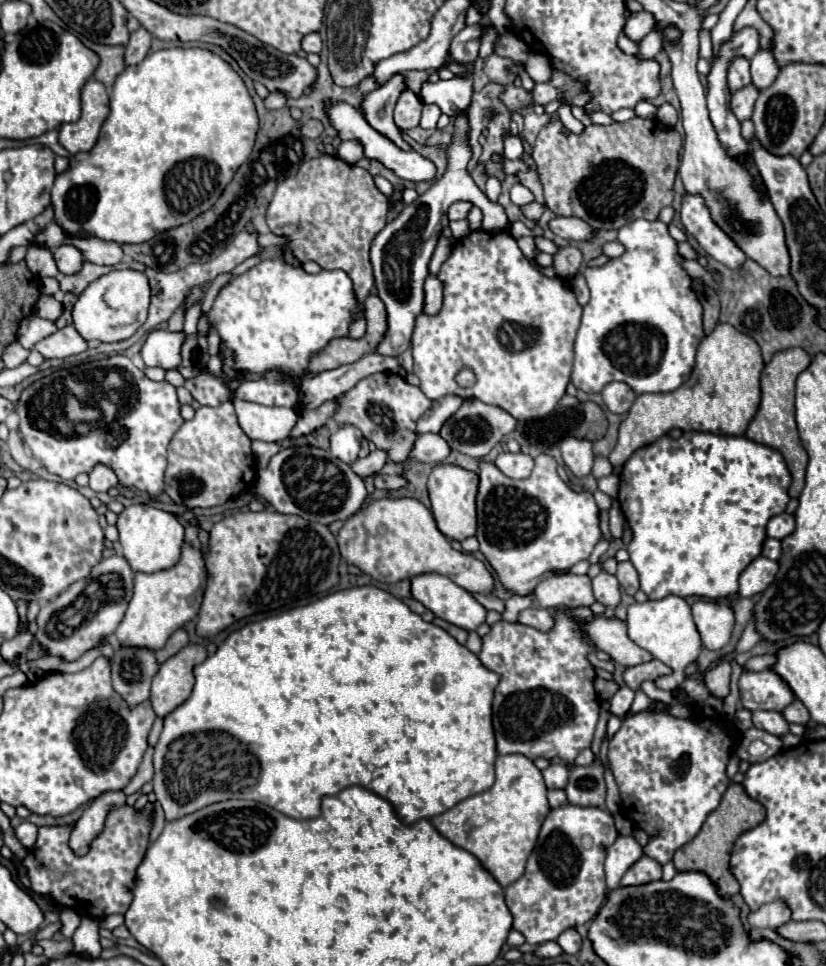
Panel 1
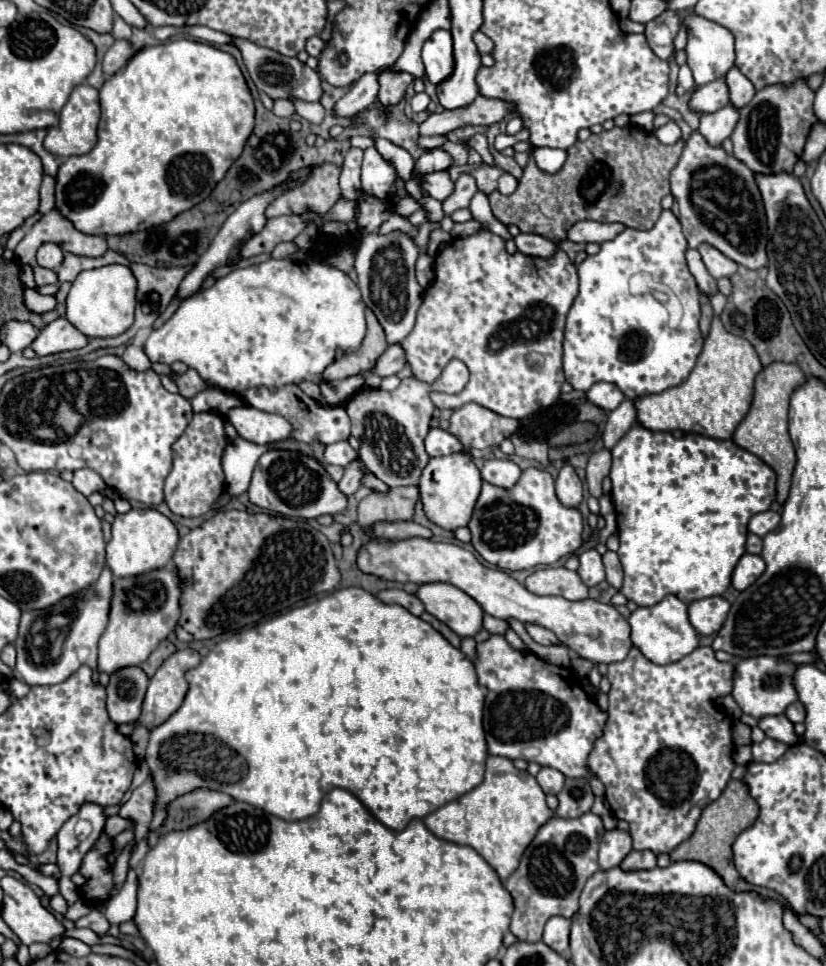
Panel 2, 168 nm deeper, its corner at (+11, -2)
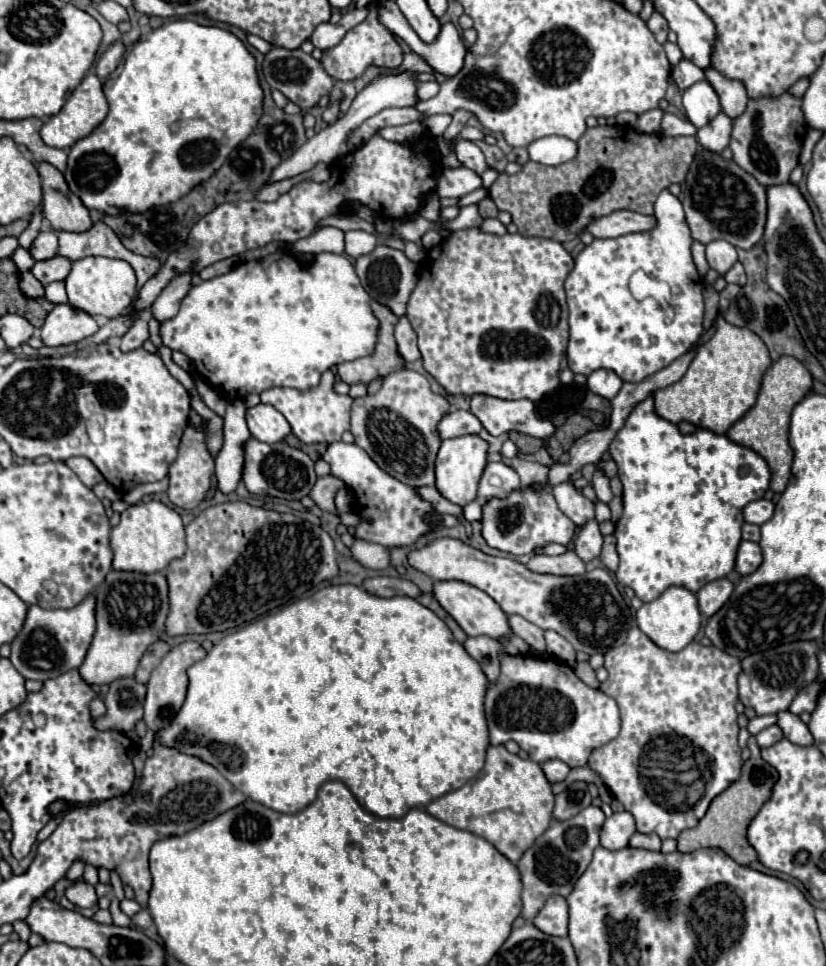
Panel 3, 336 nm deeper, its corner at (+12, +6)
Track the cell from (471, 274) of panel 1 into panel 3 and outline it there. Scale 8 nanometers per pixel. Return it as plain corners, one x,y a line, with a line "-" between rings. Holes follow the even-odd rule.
468,228
468,230
456,230
452,232
442,244
434,246
426,258
418,264
418,284
414,292
410,294
408,306
406,306
406,316
418,334
418,348
424,358
424,368
426,372
440,384
444,386
450,394
460,394
460,396
472,396
472,394
486,394
486,396
496,396
504,400
518,400
518,398
530,398
530,400
540,400
546,392
552,392
560,386
560,366
562,358
566,358
566,346
568,346
568,306
566,306
566,294
564,294
564,280
570,274
574,266
572,256
564,250
564,246
556,240
548,238
524,238
520,234
486,234
480,228

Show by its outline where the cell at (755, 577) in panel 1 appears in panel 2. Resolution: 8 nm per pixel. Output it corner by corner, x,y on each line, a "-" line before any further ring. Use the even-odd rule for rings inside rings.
743,554
739,564
733,570
733,578
731,578
731,586
739,592
743,592
745,588
749,588
765,570
765,562
761,556
753,556
753,554

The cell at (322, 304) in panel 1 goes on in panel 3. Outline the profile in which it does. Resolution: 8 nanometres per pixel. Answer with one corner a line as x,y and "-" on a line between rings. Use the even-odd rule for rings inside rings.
278,250
262,260
242,262
232,272
206,280
190,288
180,304
180,312
160,326
164,346
186,354
196,372
222,390
226,400
260,394
274,386
310,390
320,376
348,360
372,354
380,322
370,308
370,294
362,288
354,266
342,254
322,252
312,264
300,264
294,254

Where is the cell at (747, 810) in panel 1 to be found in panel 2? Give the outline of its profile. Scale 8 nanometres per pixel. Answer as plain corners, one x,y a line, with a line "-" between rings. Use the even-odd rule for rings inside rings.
731,780
727,784
727,788
723,790
721,798
717,798
717,802
711,802
699,822
697,822
697,830
693,832
693,836
685,842
681,842
681,846
677,846
669,856
673,862
679,862
679,860
695,860
695,862
701,862
709,868
713,868
725,882
725,886
733,888
737,882
739,882
739,872
735,870
733,866
733,852
731,852
731,844
735,842
735,838
745,830
749,828
755,818
759,814
759,806
757,802
749,796
747,792
747,786
741,782
741,780

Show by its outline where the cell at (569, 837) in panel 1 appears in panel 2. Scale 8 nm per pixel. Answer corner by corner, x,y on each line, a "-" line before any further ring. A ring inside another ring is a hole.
587,812
581,818
553,816
539,828
533,842
521,856
519,868
503,884
515,904
509,930
517,936
517,940
539,942
543,926
551,916
573,918
573,914
577,914
581,888
599,870
597,850
601,834
605,834
603,822
593,812

